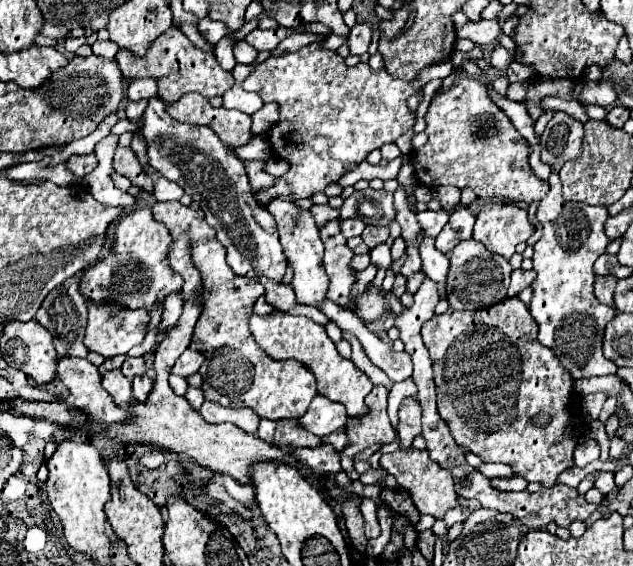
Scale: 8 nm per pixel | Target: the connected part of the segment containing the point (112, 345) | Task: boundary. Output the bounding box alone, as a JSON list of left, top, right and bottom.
[85,305,149,359]

